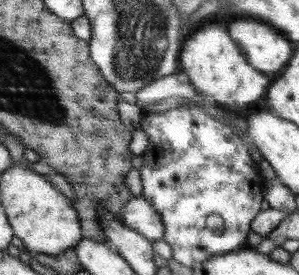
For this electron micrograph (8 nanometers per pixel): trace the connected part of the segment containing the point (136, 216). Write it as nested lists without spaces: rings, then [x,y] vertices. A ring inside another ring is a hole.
[[[142,196],[130,198],[123,206],[122,217],[126,227],[142,234],[147,240],[153,242],[163,239],[164,224],[161,215],[154,210],[148,199]]]

